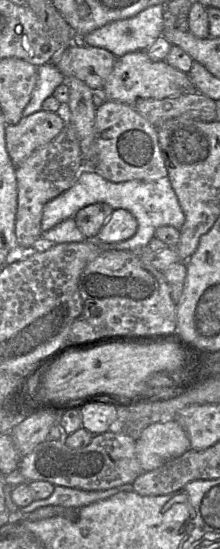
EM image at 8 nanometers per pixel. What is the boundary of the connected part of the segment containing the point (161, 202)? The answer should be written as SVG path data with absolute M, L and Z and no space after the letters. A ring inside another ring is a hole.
M85 167L68 190L50 200L44 206L41 218L42 233L53 228L65 219L73 218L81 208L95 203L107 203L114 210L128 210L138 222L138 229L135 235L125 241L104 243L96 239L87 239L94 241L103 250L136 251L149 244L151 239L155 237L155 231L158 227L173 226L180 230L185 223L184 213L168 176L151 182L132 180L114 183L106 180L94 170Z

